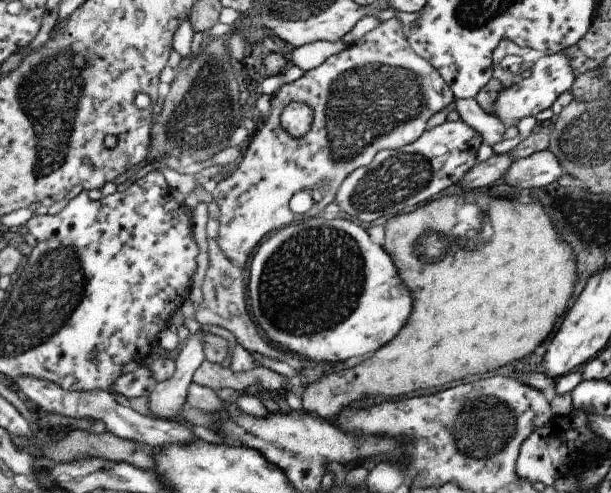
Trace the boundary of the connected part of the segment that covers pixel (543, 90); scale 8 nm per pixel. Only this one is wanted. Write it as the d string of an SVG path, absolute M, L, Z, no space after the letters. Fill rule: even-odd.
M563 51L557 54L543 56L532 65L529 73L521 81L510 88L500 90L498 97L493 103L493 114L507 128L517 126L523 117L535 116L540 111L550 108L560 93L571 89L575 77L570 67L569 59Z

